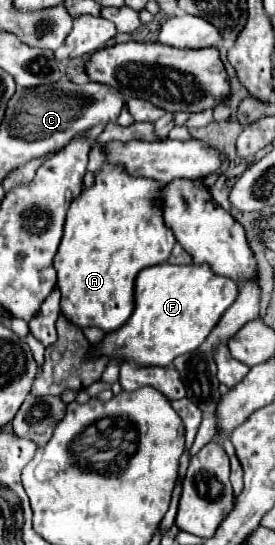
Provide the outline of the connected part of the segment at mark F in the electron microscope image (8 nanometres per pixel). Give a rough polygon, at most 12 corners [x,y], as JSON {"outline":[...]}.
{"outline":[[162,262],[136,278],[130,320],[94,346],[170,366],[236,300],[210,264]]}

